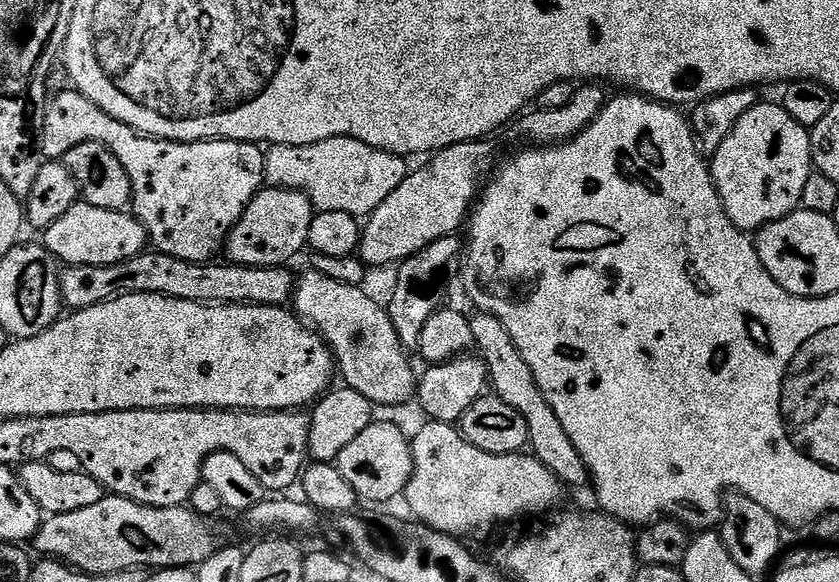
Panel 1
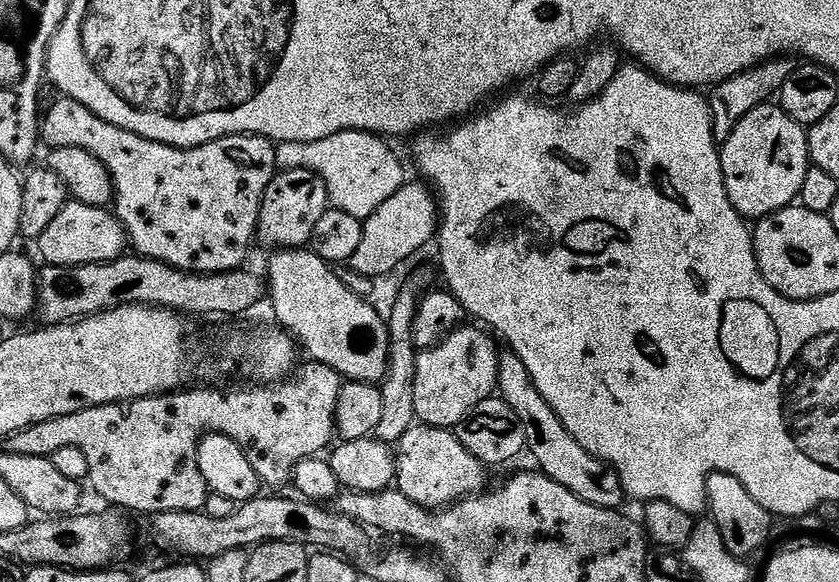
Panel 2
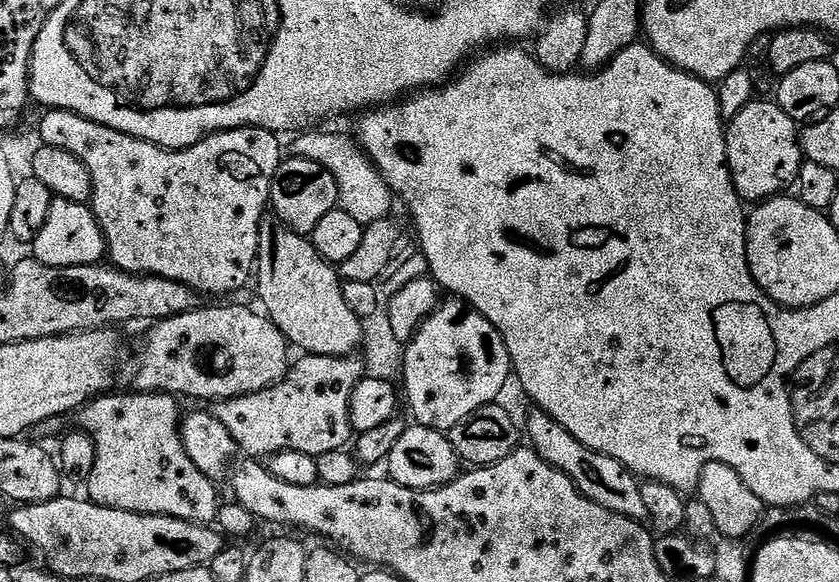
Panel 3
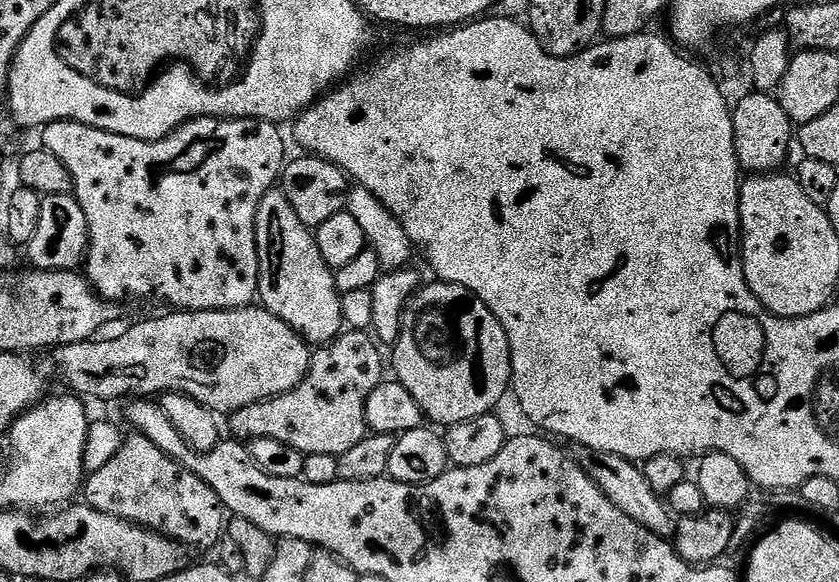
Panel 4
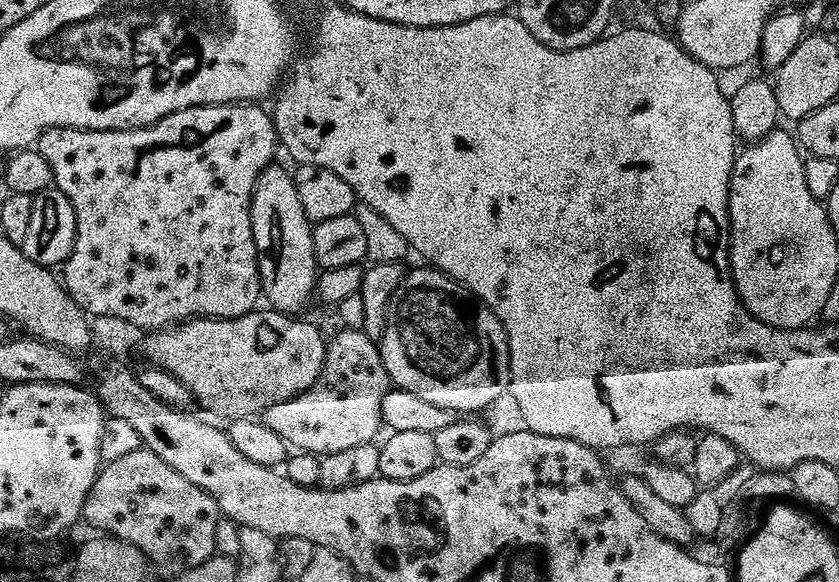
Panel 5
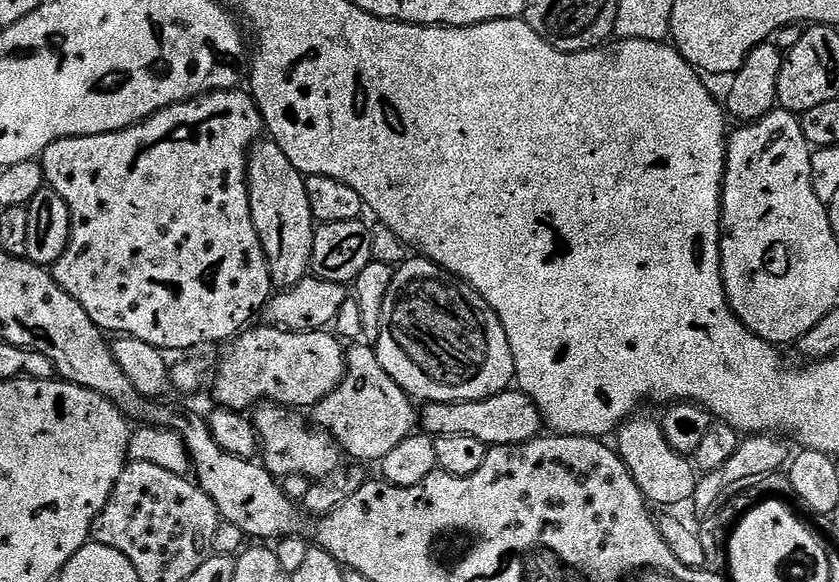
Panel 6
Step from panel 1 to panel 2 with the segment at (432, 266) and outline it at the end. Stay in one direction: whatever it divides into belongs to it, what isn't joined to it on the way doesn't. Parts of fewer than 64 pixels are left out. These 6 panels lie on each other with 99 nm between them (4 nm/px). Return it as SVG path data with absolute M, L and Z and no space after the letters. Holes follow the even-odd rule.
M416 272L400 288L392 309L386 312L388 325L388 369L378 387L382 394L382 419L378 421L374 436L389 446L399 444L401 438L417 423L414 410L414 370L418 349L414 342L414 318L420 298L424 295L432 276L428 272Z

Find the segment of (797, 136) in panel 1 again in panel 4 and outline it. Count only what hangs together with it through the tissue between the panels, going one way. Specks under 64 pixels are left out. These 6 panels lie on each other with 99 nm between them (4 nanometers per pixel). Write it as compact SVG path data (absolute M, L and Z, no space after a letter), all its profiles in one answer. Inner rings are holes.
M763 90L751 92L742 102L732 108L734 126L734 146L736 160L748 174L772 174L788 156L788 147L794 144L794 125L791 118L782 110L775 95L767 96Z

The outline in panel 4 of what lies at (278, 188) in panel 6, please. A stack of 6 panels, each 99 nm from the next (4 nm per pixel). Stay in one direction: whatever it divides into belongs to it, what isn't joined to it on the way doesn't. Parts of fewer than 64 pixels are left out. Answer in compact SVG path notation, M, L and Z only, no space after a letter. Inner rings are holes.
M273 190L265 192L262 202L258 206L258 214L256 215L256 245L258 246L258 266L260 267L260 291L258 293L259 303L270 314L274 314L278 318L282 318L282 322L286 322L286 326L290 326L297 334L303 336L312 346L327 346L341 335L344 328L344 319L342 318L342 306L340 298L342 293L336 289L336 273L328 267L326 258L322 258L322 250L318 250L318 242L316 241L313 229L308 228L304 223L296 217L294 210L288 205L288 199L284 197L283 191Z

